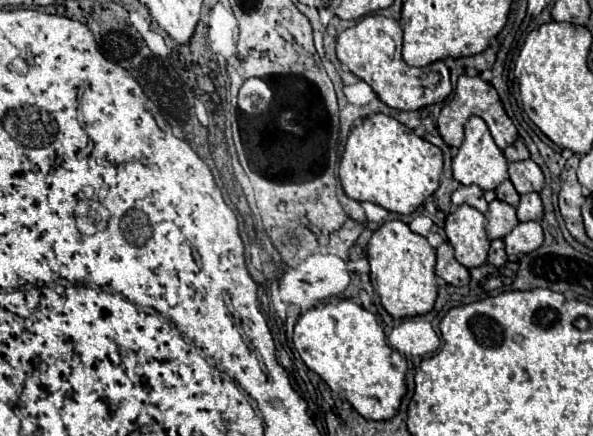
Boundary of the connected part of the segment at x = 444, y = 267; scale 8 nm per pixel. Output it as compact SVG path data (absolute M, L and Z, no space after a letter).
M448 242L440 244L436 248L436 254L438 254L438 260L436 260L436 274L446 280L448 284L452 286L466 286L470 282L470 274L468 274L468 268L464 268L462 264L456 262L454 258L454 250Z

